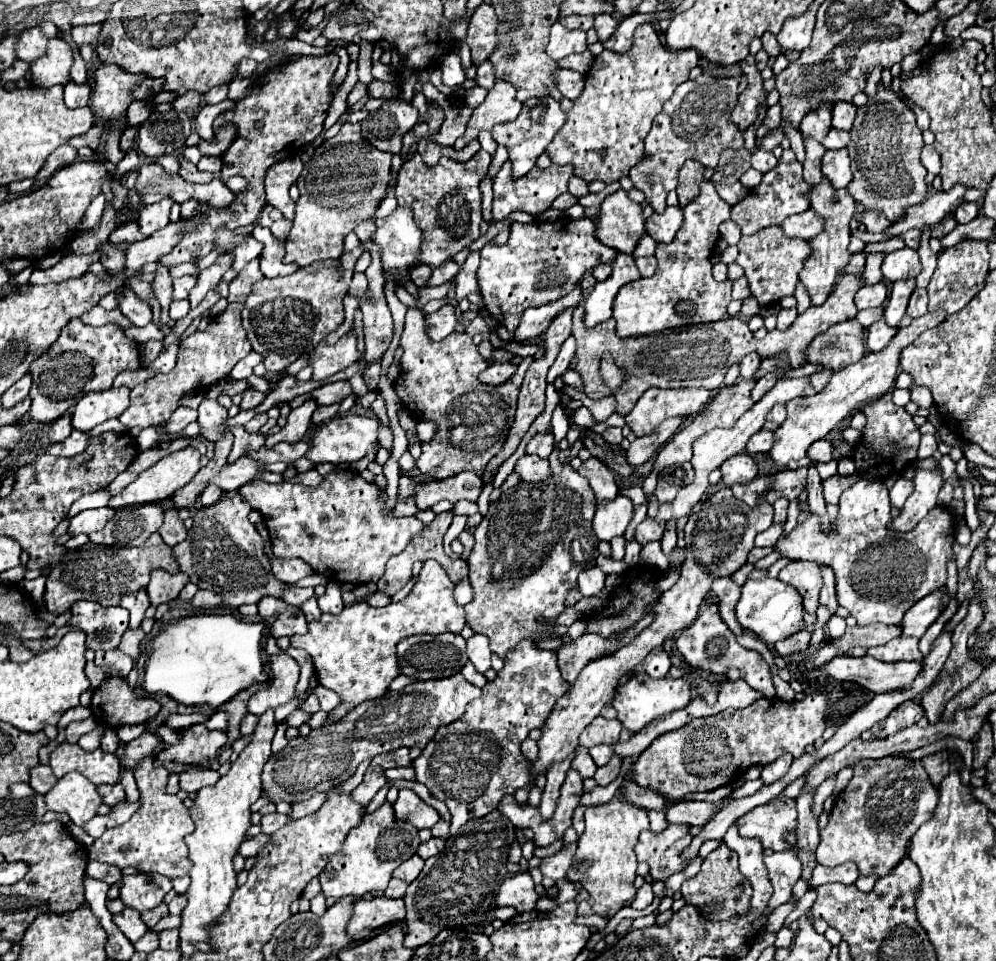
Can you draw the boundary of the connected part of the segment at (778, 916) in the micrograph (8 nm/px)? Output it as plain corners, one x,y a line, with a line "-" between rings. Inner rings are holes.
788,901
780,907
776,907
772,913
770,913
770,919
768,919
768,931
780,931
782,925
784,925
784,919
788,917
788,913
794,909
794,903

